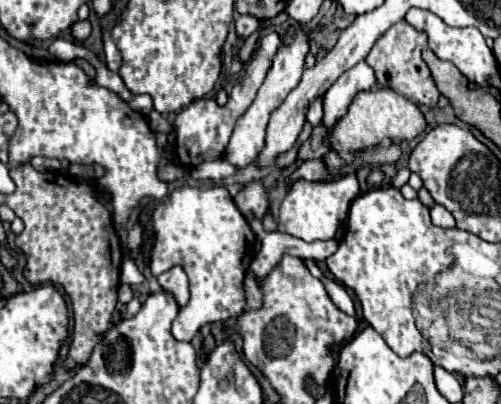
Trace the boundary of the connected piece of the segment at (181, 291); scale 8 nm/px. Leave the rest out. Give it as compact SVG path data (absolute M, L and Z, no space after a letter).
M176 266L176 268L172 268L172 270L164 272L164 274L160 274L158 276L158 284L162 286L164 292L168 292L168 294L174 296L178 308L182 308L182 306L188 304L188 300L190 300L188 276L186 276L186 272L180 266Z

